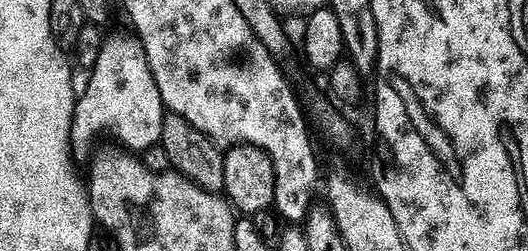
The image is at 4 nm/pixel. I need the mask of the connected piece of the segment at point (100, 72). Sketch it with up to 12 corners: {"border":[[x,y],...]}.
{"border":[[135,32],[105,36],[76,98],[80,146],[159,145],[165,108]]}

